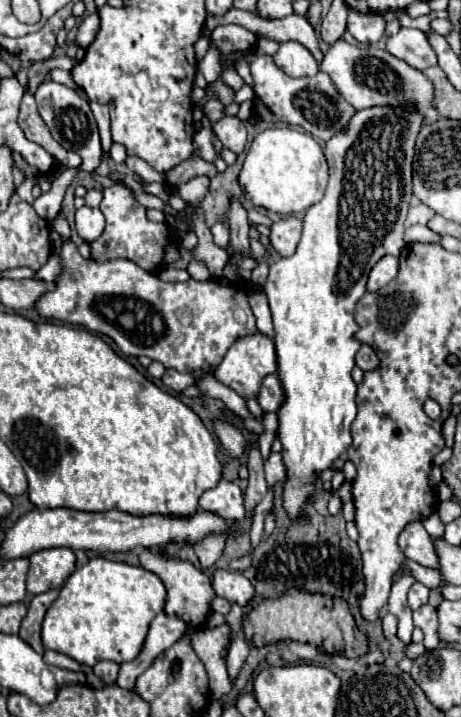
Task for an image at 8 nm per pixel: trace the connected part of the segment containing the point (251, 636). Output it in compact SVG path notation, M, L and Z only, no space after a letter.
M290 588L284 596L260 600L244 620L246 640L254 646L264 646L270 642L280 642L286 638L310 642L326 648L326 652L338 652L348 658L362 658L370 652L368 636L356 626L350 606L344 598L320 596L320 592L304 592Z

